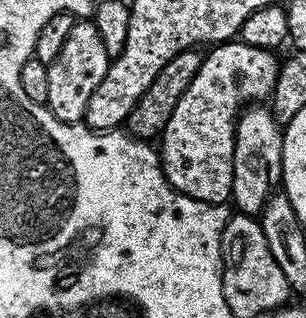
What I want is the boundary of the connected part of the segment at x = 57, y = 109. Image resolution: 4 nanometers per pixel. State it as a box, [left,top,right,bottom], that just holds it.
[47,19,111,124]

